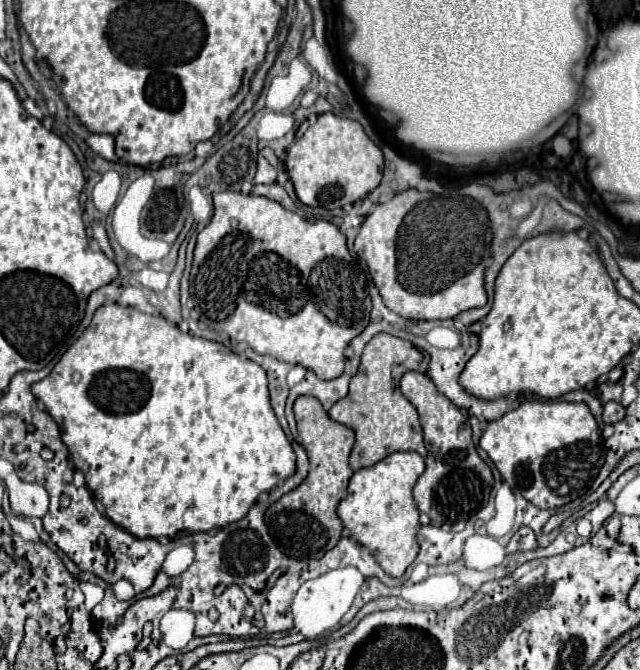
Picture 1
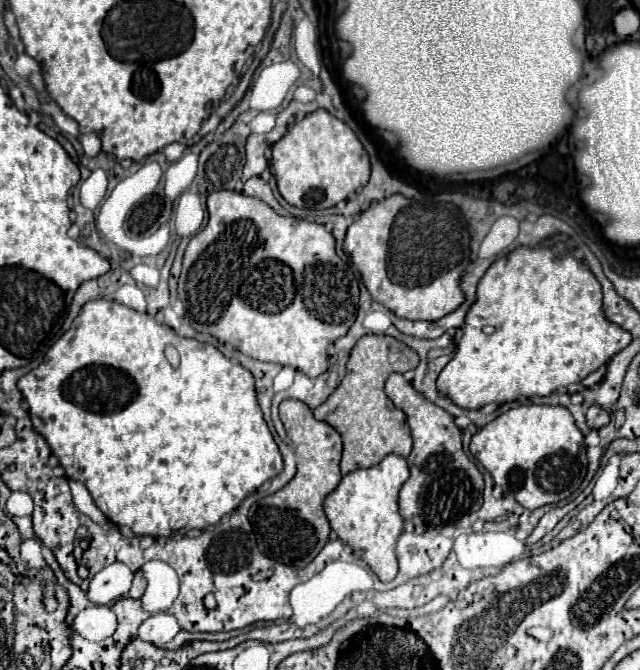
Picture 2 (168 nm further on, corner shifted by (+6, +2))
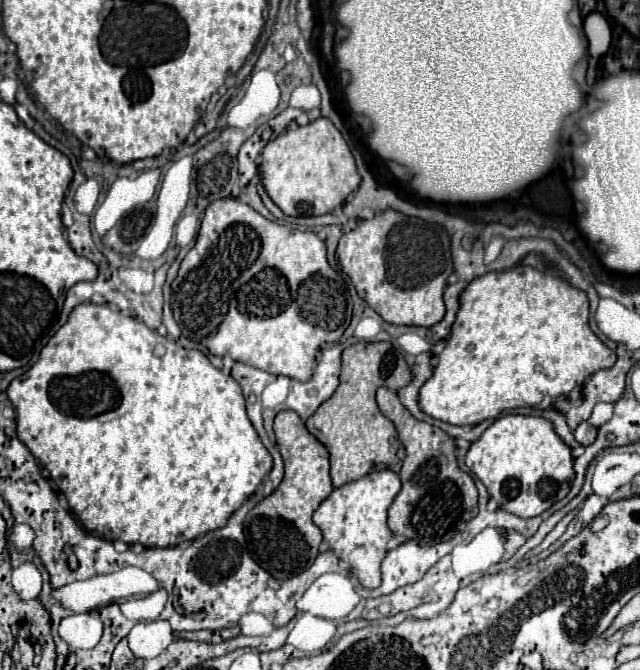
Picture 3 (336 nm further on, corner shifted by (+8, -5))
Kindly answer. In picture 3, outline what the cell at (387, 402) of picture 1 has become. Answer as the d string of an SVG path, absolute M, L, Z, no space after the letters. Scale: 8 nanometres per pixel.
M354 343L342 353L342 373L336 393L324 401L318 411L306 421L306 429L322 441L330 451L332 483L340 487L348 481L360 479L372 471L398 471L404 461L404 445L398 439L394 423L382 415L376 403L378 387L398 391L412 381L412 371L402 353L392 343Z

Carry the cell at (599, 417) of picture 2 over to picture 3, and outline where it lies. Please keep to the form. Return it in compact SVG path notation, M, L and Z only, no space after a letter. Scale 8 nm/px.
M580 423L578 425L578 429L574 431L574 437L576 437L576 441L580 443L580 445L590 445L594 439L596 439L596 435L598 435L598 429L596 427L592 427L590 423Z

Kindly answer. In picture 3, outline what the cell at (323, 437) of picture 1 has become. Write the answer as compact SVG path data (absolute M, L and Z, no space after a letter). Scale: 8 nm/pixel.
M280 411L274 419L274 433L286 473L280 487L246 515L244 535L252 559L262 569L266 569L274 579L290 579L306 571L318 557L322 531L312 523L312 515L334 487L330 479L330 453L306 429L296 411Z

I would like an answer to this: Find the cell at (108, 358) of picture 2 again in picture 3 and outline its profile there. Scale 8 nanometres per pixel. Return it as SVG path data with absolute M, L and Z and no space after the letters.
M82 303L74 307L68 323L60 327L56 335L48 341L48 345L40 351L40 359L24 377L14 379L6 393L16 409L18 439L50 471L52 481L64 493L68 505L74 509L82 525L88 531L98 531L104 539L110 541L120 539L128 545L142 543L144 547L170 547L178 545L180 541L196 539L198 535L220 529L272 471L272 455L262 445L256 429L246 415L244 395L236 379L232 379L232 375L226 375L222 369L216 369L202 351L184 349L176 341L160 337L156 331L148 329L144 323L140 323L140 319L122 315L120 311L112 311L108 305Z

